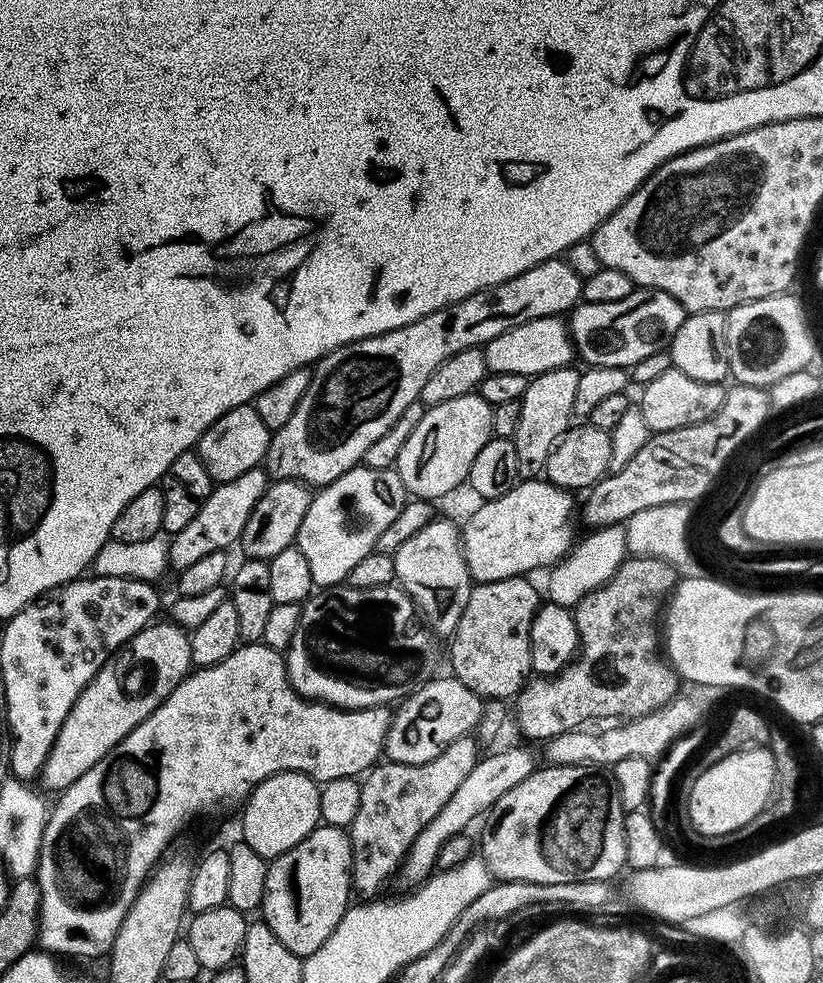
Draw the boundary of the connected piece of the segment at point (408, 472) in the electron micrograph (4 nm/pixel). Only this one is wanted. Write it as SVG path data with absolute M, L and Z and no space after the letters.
M476 392L431 405L425 411L422 422L418 422L414 434L406 438L406 446L402 446L394 465L394 471L404 483L405 493L436 502L454 486L467 481L478 450L493 439L492 410L493 405L487 404Z

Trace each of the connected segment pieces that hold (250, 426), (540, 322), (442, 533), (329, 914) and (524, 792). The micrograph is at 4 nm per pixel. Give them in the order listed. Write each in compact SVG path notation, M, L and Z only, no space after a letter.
M243 404L226 410L226 414L218 418L218 422L211 424L196 443L194 451L200 457L202 466L206 466L206 474L210 474L213 482L225 484L246 474L246 470L254 470L263 465L272 434L273 429L268 428L266 422L262 422L256 407Z
M559 316L522 322L522 326L514 326L514 330L506 330L506 334L498 334L498 338L483 345L483 349L489 372L522 374L529 378L551 368L567 368L573 363L572 356L574 360L572 333L569 332L567 323Z
M433 518L429 524L422 526L422 530L418 530L418 534L406 538L392 557L399 587L415 604L423 623L437 637L451 637L458 626L458 618L462 618L462 610L466 610L466 602L470 602L474 587L464 557L461 525L453 520Z
M318 826L298 846L286 850L286 854L271 857L266 870L266 894L262 905L262 920L268 924L278 941L287 950L301 958L314 954L334 934L334 926L342 922L342 914L353 899L352 886L352 843L343 828Z
M590 764L540 766L537 767L536 771L531 772L529 776L522 778L522 782L518 782L518 786L506 790L506 794L502 794L502 798L498 798L498 802L494 802L494 806L488 809L486 819L483 821L483 823L485 822L484 833L481 834L480 840L478 836L478 852L484 864L492 871L492 875L497 881L520 881L522 883L564 883L578 882L579 880L611 881L613 879L612 876L618 875L622 870L625 871L628 863L626 830L624 829L625 815L616 782L607 771Z

